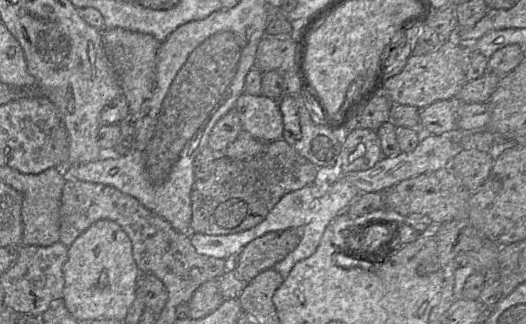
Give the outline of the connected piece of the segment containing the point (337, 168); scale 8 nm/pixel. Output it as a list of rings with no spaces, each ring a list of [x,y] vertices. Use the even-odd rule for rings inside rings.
[[[340,152],[335,166],[319,168],[316,179],[313,182],[317,188],[319,188],[319,198],[314,199],[309,208],[309,221],[302,227],[303,238],[300,244],[283,261],[274,266],[274,269],[281,274],[283,279],[288,277],[297,262],[312,256],[316,252],[322,236],[331,221],[344,212],[349,205],[363,193],[355,185],[345,181],[342,176],[343,170]]]

